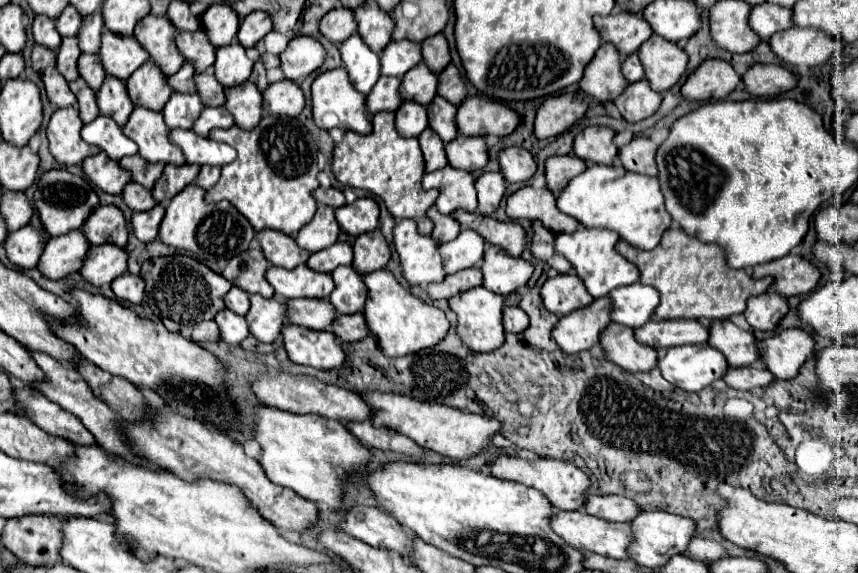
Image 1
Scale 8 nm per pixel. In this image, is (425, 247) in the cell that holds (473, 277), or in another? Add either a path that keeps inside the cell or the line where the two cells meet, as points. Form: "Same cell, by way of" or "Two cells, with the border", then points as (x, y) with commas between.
Two cells, with the border (426, 288), (427, 285), (430, 285), (431, 283), (444, 281), (444, 278), (446, 278), (447, 275)

